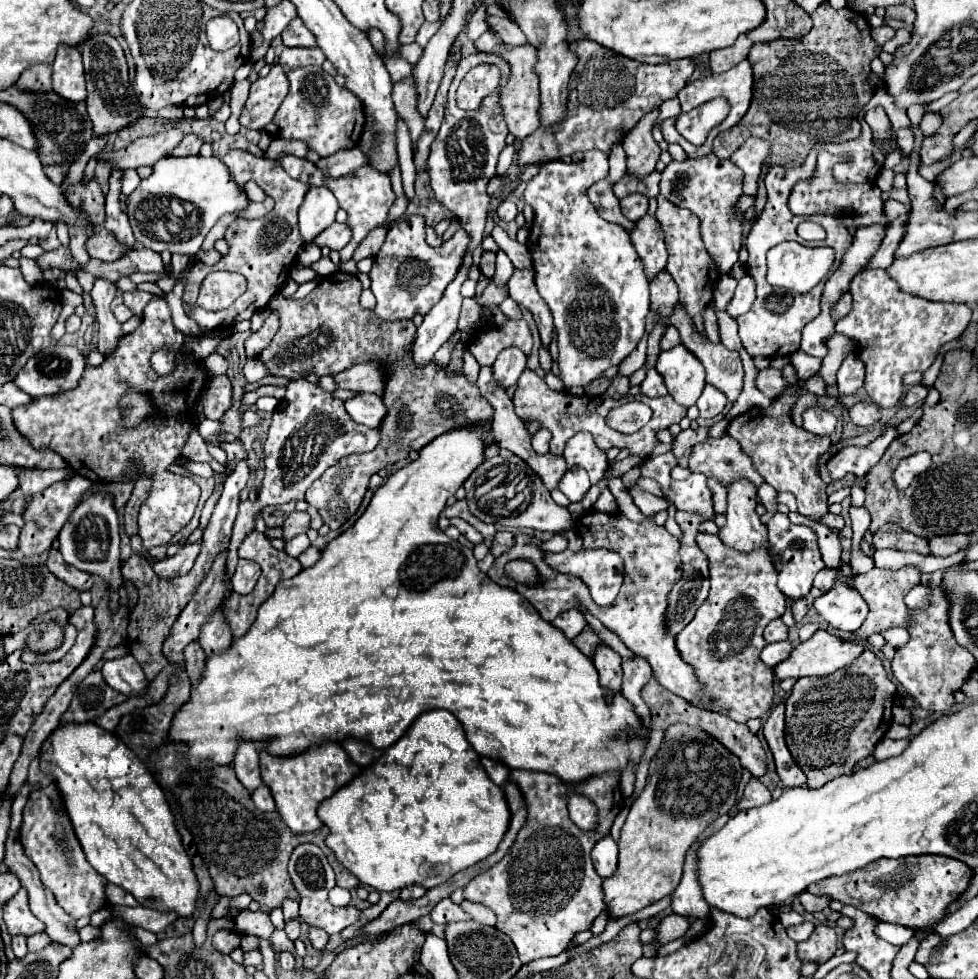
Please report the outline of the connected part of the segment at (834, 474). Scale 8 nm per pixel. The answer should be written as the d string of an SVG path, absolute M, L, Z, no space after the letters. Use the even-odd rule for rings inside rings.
M889 427L885 431L885 435L881 435L867 447L845 447L839 453L835 453L831 457L831 461L827 463L832 480L839 481L849 473L857 475L857 471L873 469L873 465L877 465L877 461L883 457L885 449L889 447L889 443L893 439L897 439L897 431L895 431L895 427Z

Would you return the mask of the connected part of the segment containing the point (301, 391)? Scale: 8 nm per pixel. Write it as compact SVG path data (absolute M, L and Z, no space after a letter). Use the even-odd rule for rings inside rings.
M299 379L287 385L287 395L273 413L269 435L264 443L264 465L267 471L265 471L263 485L255 501L247 501L245 503L247 507L239 507L239 513L233 525L233 535L231 535L231 543L227 549L227 563L225 563L225 571L227 571L225 597L233 593L231 575L239 559L237 549L241 545L241 539L245 539L249 531L255 531L255 517L261 513L261 509L269 505L283 505L289 501L305 499L305 491L313 485L313 481L321 473L325 473L325 469L337 465L347 455L373 451L377 443L379 443L379 431L355 423L345 411L341 399L331 397L327 391L309 383L307 379Z

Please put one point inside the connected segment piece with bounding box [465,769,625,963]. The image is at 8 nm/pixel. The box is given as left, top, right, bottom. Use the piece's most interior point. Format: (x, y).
(545, 890)

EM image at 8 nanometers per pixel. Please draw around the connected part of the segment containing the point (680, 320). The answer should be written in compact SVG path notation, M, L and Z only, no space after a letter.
M681 305L675 307L673 317L669 317L667 321L669 321L673 327L677 327L677 331L681 333L681 343L703 363L703 367L705 367L705 371L707 371L707 383L709 383L709 385L715 385L717 389L721 389L721 391L725 393L725 397L727 397L729 403L735 403L737 397L739 397L739 393L741 393L741 389L743 389L743 367L741 367L739 353L737 353L737 351L729 351L723 343L711 343L707 337L703 337L703 335L695 329L693 321L689 319L689 315L685 313L685 309L683 309Z

